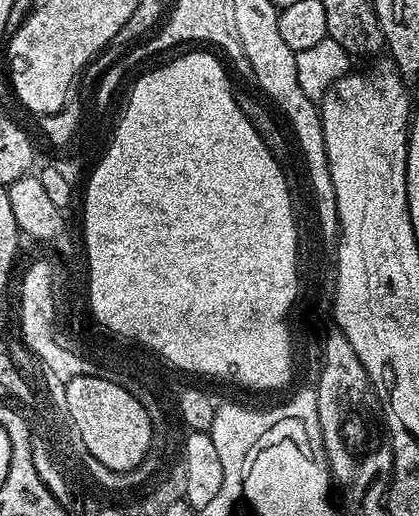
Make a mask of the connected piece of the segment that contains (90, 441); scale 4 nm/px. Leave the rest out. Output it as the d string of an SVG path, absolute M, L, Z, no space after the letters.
M103 374L76 376L64 383L66 405L86 448L110 470L134 470L152 450L152 423L134 396Z

